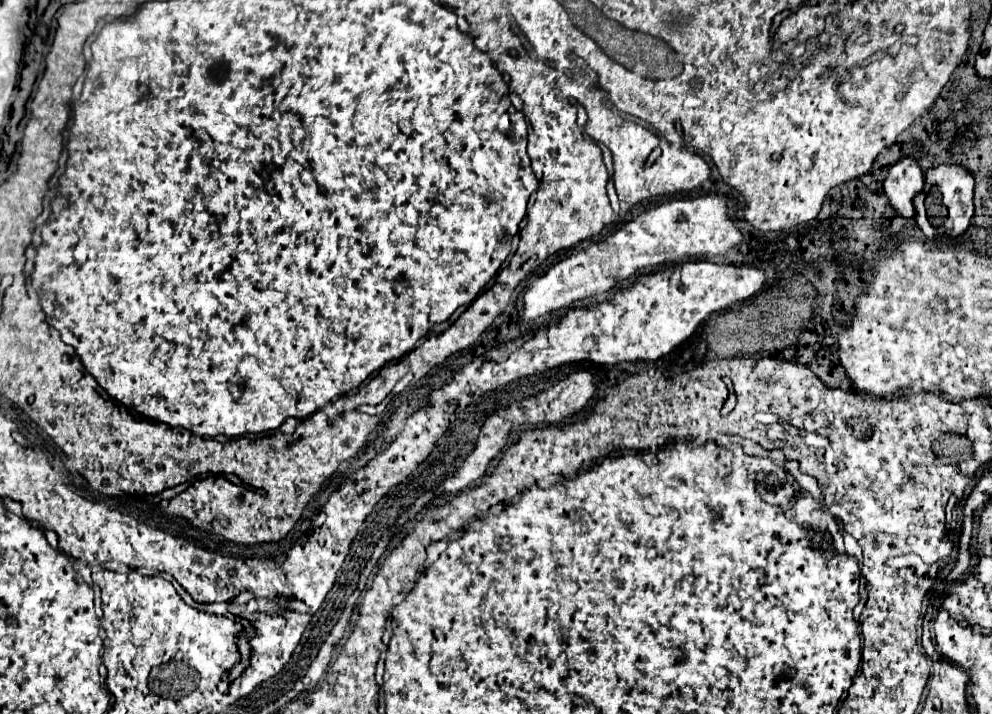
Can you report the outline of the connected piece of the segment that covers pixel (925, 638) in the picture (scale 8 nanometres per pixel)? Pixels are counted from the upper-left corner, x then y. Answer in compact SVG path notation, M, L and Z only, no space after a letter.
M926 622L926 626L924 626L924 631L922 632L922 646L927 656L932 659L938 659L936 662L942 662L942 658L939 658L939 654L935 649L930 624L928 622Z

